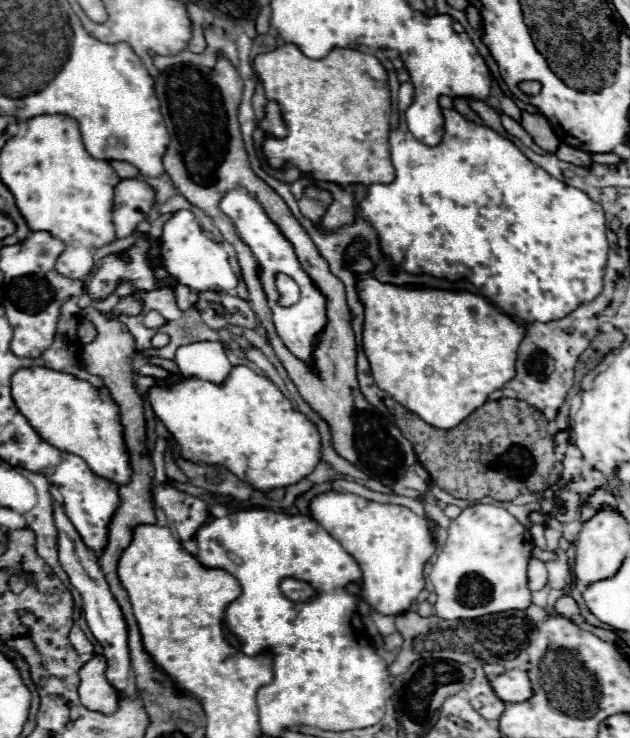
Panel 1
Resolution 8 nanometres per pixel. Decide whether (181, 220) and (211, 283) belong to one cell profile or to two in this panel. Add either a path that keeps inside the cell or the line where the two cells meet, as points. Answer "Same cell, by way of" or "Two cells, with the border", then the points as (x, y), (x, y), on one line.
Same cell, by way of (178, 247), (204, 262)

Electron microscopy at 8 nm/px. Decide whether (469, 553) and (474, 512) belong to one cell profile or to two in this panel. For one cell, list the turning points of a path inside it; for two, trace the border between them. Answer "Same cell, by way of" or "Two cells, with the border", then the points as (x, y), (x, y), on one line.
Same cell, by way of (473, 533)

